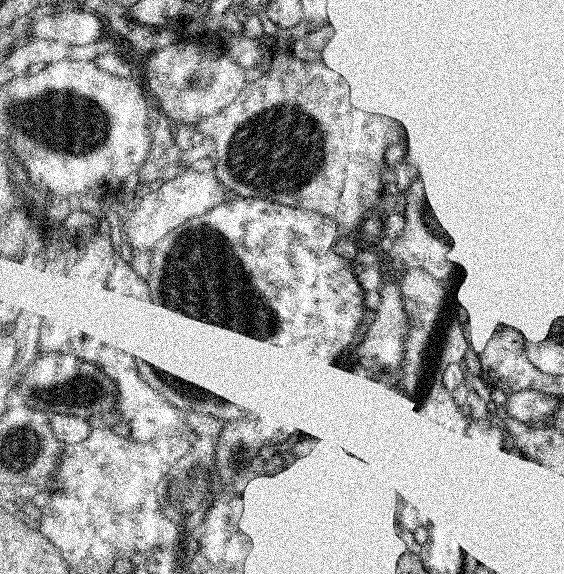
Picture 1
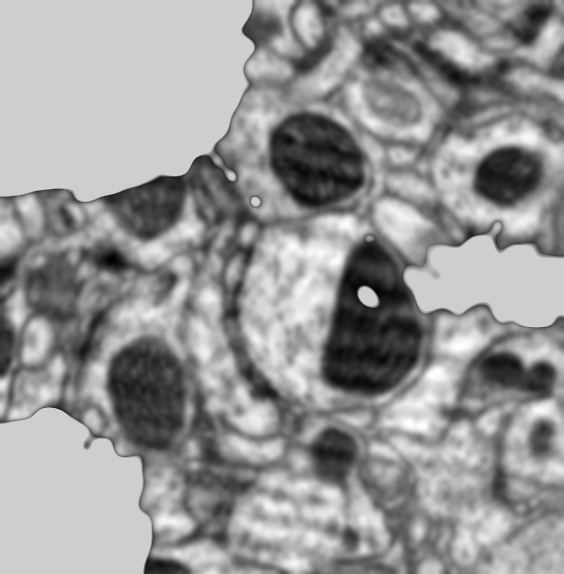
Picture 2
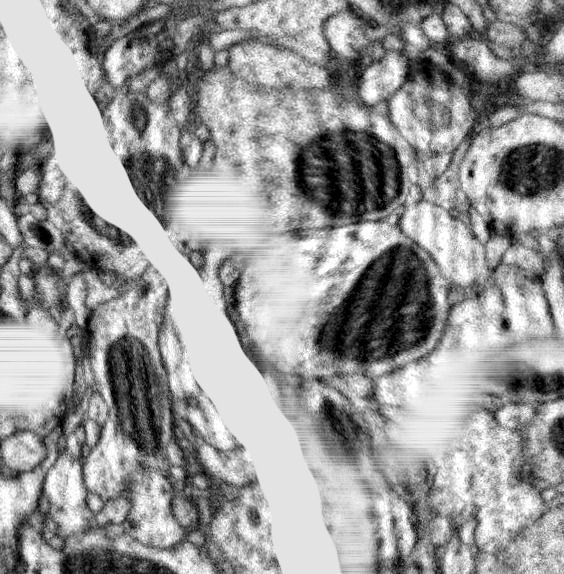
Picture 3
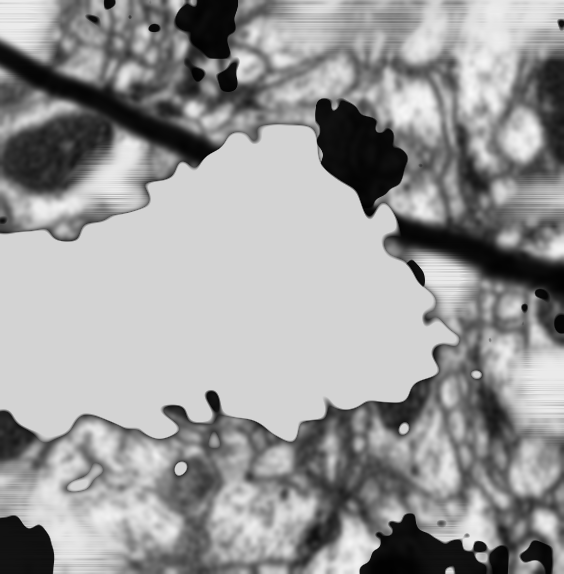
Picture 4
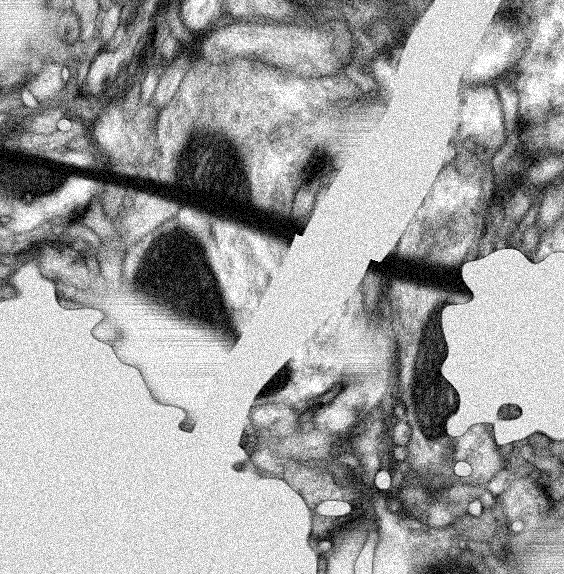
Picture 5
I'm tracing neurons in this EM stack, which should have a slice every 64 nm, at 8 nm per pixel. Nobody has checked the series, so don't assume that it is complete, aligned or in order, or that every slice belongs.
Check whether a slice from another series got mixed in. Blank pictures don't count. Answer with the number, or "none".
none

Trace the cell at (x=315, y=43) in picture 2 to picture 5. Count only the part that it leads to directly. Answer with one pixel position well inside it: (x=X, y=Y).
(x=198, y=9)

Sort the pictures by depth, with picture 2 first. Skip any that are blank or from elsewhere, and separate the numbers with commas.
2, 3, 1, 4, 5

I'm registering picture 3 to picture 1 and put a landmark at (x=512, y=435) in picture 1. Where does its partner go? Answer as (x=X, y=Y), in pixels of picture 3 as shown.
(x=38, y=485)

